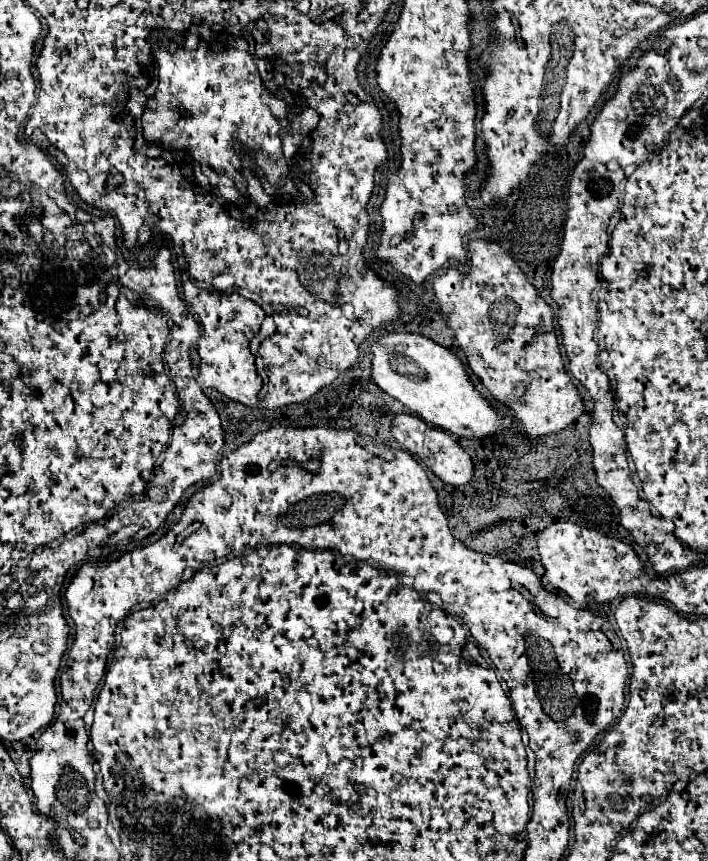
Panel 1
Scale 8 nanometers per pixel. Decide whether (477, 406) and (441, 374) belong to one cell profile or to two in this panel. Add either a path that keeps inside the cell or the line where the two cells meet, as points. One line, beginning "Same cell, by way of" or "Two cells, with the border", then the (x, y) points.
Same cell, by way of (457, 397)

